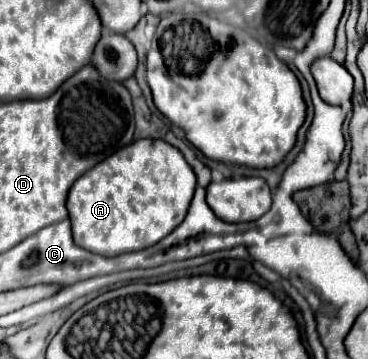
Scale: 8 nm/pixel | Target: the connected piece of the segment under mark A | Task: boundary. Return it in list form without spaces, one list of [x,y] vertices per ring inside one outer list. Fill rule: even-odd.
[[[137,139],[73,183],[67,197],[73,241],[103,257],[147,249],[185,219],[193,191],[195,173],[179,149],[161,139]]]

